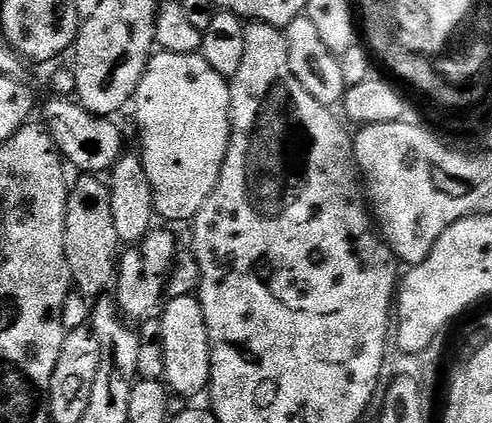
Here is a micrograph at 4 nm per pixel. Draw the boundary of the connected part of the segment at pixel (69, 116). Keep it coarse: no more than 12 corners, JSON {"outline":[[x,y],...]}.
{"outline":[[50,96],[43,124],[62,158],[105,175],[127,145],[116,120]]}

